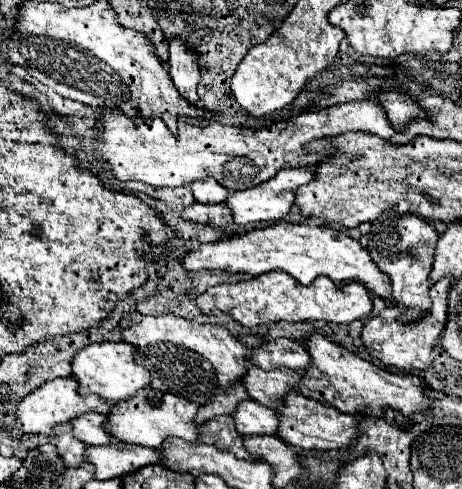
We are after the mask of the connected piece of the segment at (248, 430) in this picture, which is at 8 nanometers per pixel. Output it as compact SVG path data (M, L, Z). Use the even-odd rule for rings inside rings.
M243 400L233 414L235 428L241 436L261 436L261 434L277 434L279 416L275 410L261 406L255 400Z

